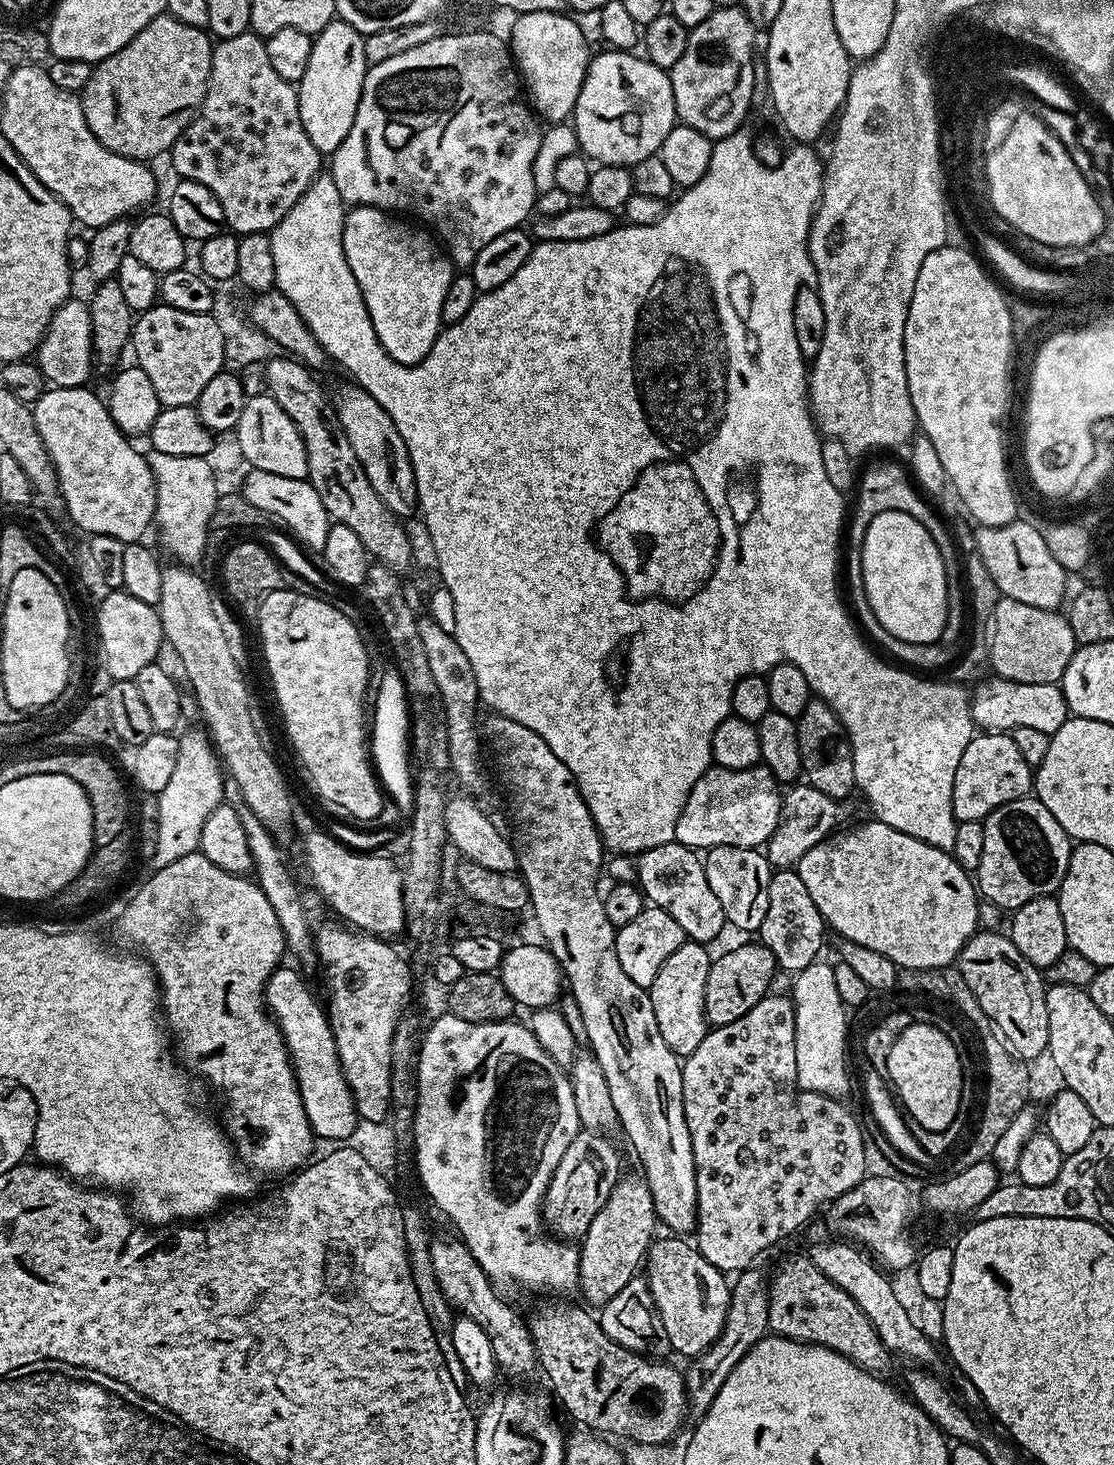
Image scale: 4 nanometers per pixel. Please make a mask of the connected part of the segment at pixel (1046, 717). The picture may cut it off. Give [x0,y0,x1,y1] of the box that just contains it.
[970,678,1070,734]

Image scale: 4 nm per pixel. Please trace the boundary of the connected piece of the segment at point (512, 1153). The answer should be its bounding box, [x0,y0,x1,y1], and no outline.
[410,1014,580,1294]

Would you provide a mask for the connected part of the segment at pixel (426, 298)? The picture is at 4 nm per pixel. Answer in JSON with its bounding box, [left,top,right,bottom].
[342,204,454,366]

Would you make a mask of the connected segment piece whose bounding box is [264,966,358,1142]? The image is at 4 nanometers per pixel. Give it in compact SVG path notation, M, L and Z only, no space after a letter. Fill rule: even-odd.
M281 966L270 974L266 982L264 1003L284 1035L302 1106L308 1110L308 1120L316 1120L314 1128L320 1128L321 1141L340 1142L340 1132L348 1132L348 1128L356 1130L352 1117L358 1113L352 1102L352 1094L348 1091L348 1083L340 1071L332 1028L328 1025L328 1016L321 1001L320 1004L316 1001L315 994L304 985L303 978L294 969ZM324 1080L328 1080L328 1084L324 1084ZM323 1100L328 1105L324 1105ZM320 1120L324 1120L324 1124L332 1124L332 1128L324 1132L324 1124L320 1124Z

